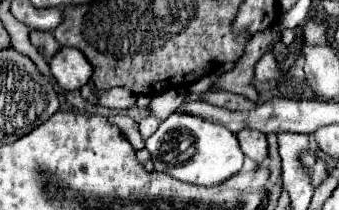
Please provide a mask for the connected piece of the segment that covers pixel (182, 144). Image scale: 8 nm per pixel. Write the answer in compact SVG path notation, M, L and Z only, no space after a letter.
M173 112L169 118L165 118L157 132L151 138L147 138L145 146L151 152L153 166L157 172L201 186L219 184L221 180L227 180L229 176L237 174L245 158L239 140L231 130L227 130L221 124L203 120L199 116L179 112Z

